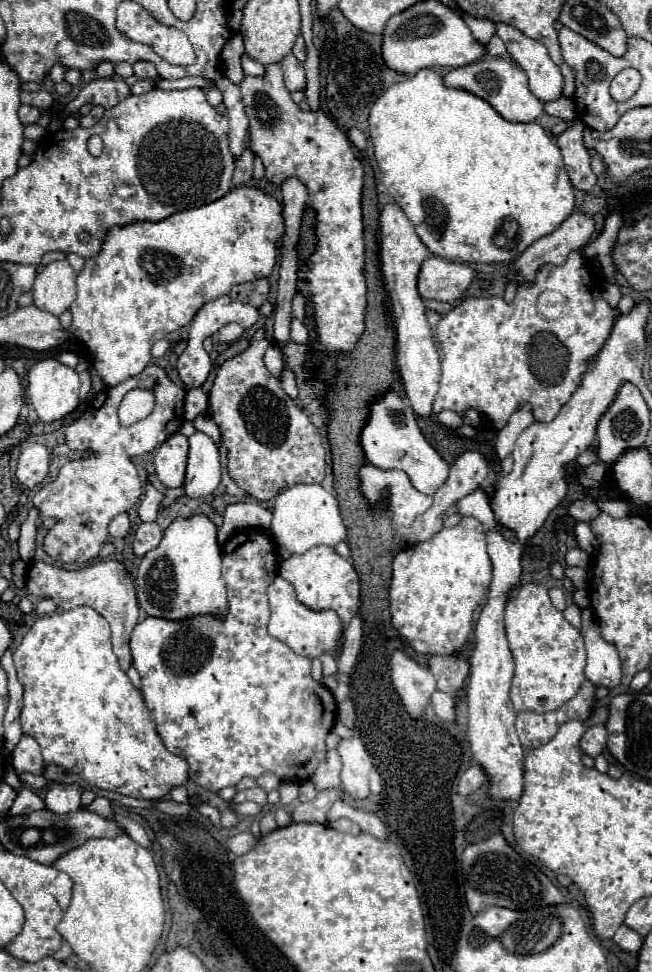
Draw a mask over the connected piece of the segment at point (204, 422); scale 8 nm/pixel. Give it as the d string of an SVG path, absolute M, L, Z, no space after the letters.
M198 415L198 417L194 419L194 425L196 425L196 429L200 429L200 431L206 433L208 437L212 437L212 441L220 447L220 431L218 431L218 427L214 425L214 421L212 421L208 415Z

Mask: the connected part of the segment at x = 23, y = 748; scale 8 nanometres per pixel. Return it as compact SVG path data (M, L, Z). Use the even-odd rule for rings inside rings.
M24 735L20 739L20 743L16 745L14 753L12 753L12 765L14 765L14 771L20 775L20 773L34 773L34 775L42 775L44 771L44 761L42 761L42 755L40 755L40 747L38 743Z

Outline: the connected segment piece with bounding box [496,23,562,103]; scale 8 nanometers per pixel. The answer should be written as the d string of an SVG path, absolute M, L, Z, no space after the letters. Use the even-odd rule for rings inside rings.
M508 23L496 25L496 35L506 43L510 57L526 71L530 91L540 101L556 101L562 97L562 73L548 57L542 41L526 37L522 31Z

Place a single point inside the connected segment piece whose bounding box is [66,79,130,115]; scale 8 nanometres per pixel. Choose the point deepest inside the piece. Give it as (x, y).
(107, 92)

